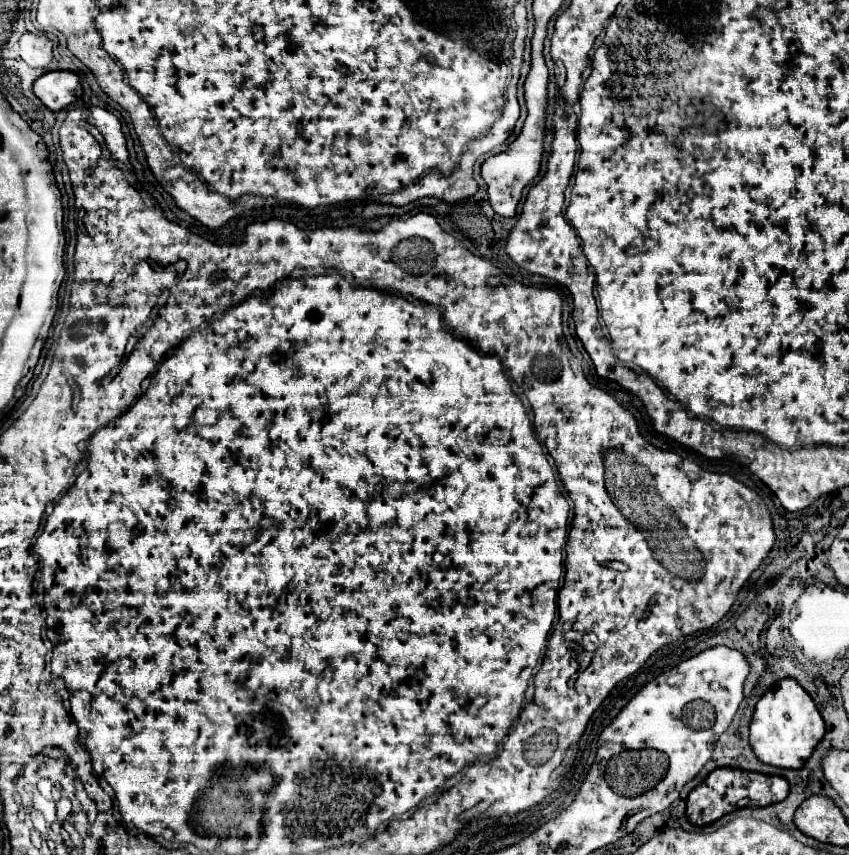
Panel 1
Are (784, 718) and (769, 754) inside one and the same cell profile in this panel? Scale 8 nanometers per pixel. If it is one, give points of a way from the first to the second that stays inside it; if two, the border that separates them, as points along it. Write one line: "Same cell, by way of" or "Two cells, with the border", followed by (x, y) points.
Same cell, by way of (786, 741)

